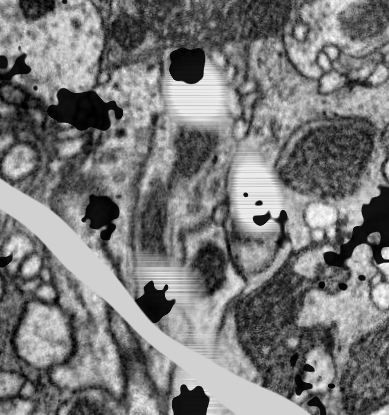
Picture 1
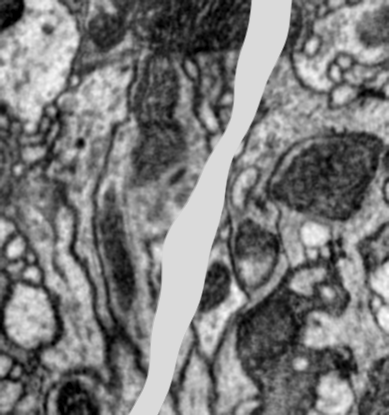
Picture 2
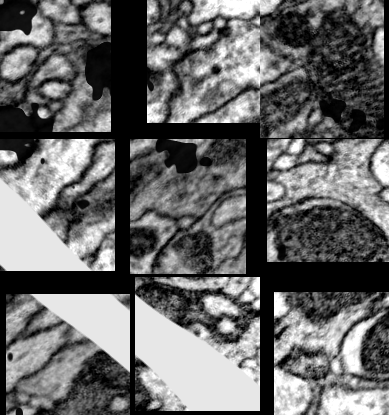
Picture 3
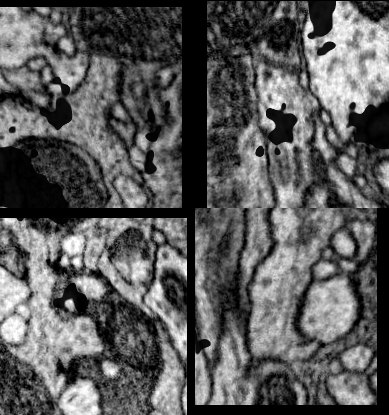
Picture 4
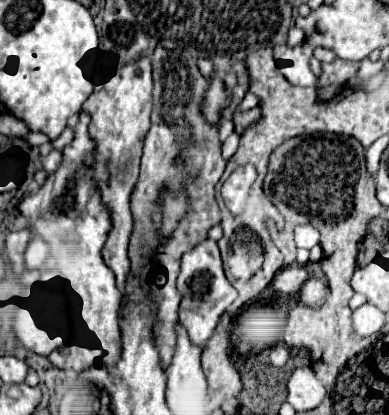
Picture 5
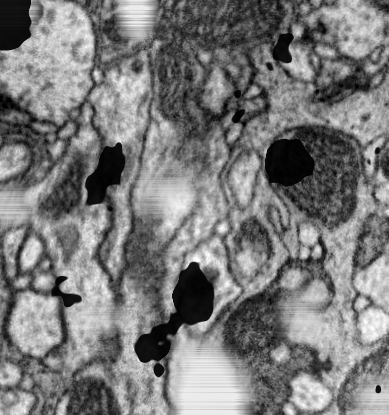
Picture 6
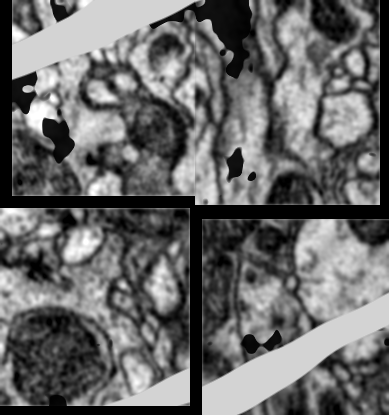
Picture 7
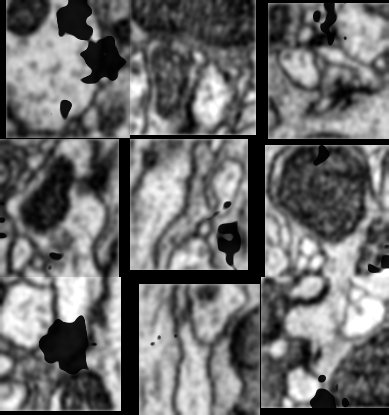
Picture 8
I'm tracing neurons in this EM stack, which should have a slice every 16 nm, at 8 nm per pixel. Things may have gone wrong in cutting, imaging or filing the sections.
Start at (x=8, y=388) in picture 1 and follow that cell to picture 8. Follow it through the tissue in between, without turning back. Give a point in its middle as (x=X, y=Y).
(x=1, y=366)

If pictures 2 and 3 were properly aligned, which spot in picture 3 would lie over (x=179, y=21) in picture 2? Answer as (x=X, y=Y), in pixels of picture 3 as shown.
(x=345, y=84)

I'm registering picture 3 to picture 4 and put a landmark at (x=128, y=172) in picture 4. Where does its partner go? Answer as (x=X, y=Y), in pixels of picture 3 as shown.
(x=280, y=178)

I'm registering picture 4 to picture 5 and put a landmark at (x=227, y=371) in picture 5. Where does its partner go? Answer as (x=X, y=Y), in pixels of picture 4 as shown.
(x=163, y=384)

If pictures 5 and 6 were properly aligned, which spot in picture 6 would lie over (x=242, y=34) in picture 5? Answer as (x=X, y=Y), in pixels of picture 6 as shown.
(x=242, y=28)

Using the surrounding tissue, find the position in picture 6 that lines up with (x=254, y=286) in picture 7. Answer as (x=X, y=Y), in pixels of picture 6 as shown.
(x=133, y=77)

